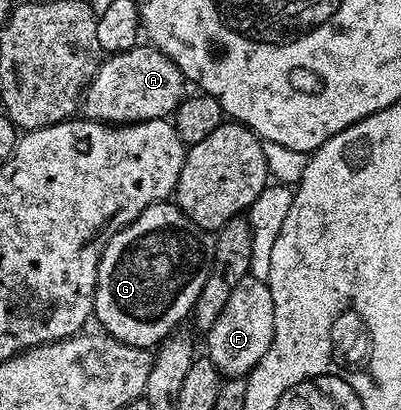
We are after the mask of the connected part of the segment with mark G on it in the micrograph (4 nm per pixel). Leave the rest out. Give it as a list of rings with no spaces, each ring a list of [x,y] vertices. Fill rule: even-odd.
[[[171,201],[154,203],[145,208],[135,220],[123,227],[105,245],[95,282],[94,318],[106,334],[134,347],[154,348],[176,330],[186,315],[192,314],[201,285],[209,277],[215,252],[212,232],[199,227],[182,209]]]

